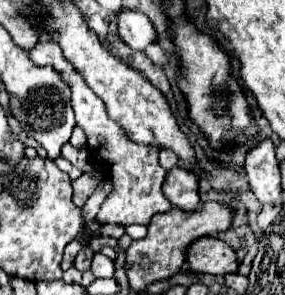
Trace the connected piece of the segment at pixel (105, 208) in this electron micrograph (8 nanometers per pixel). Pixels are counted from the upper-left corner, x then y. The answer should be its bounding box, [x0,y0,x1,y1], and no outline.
[28,40,172,224]

